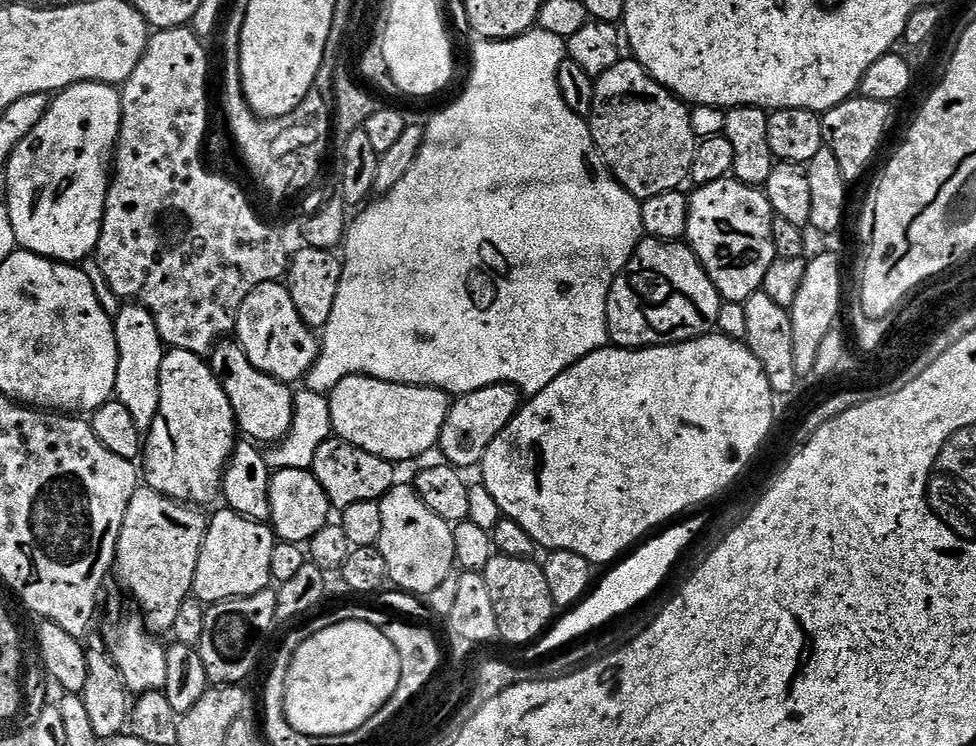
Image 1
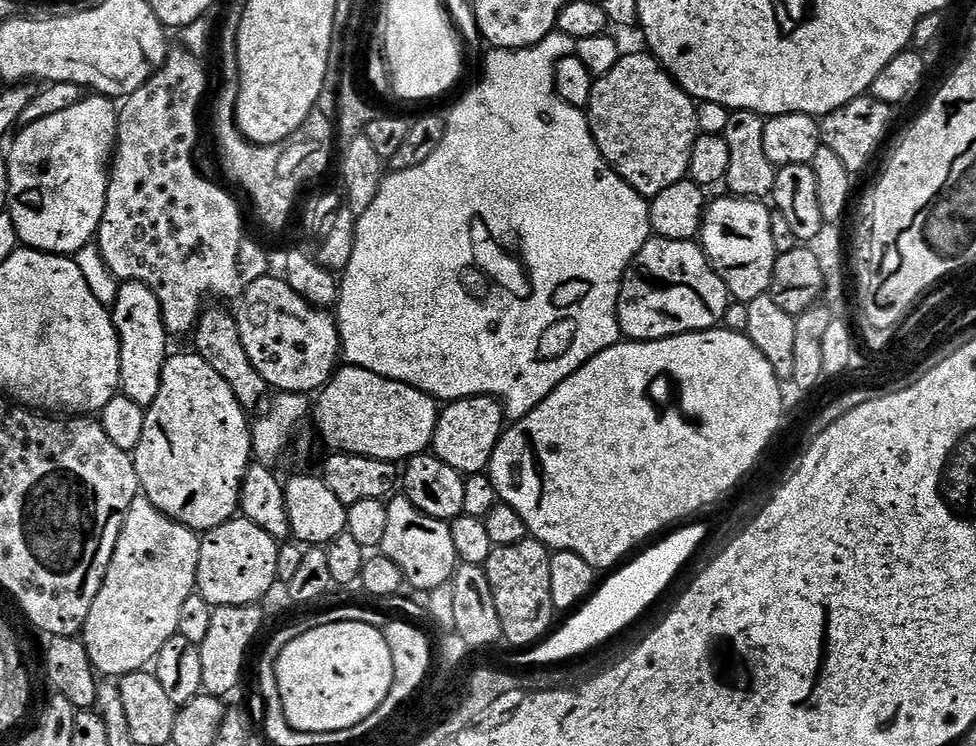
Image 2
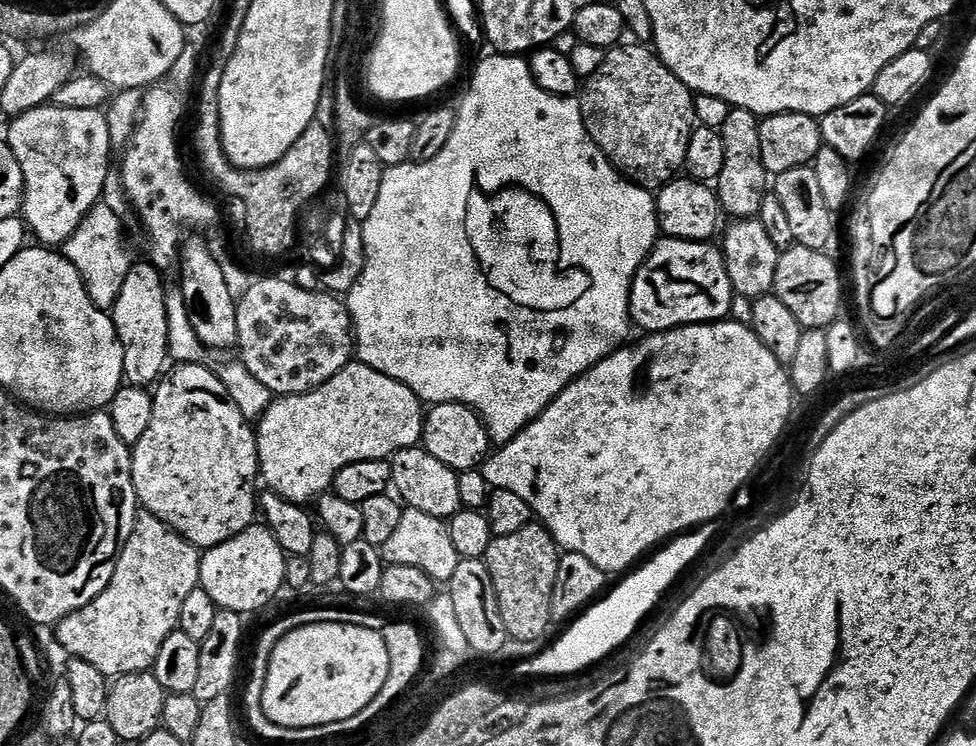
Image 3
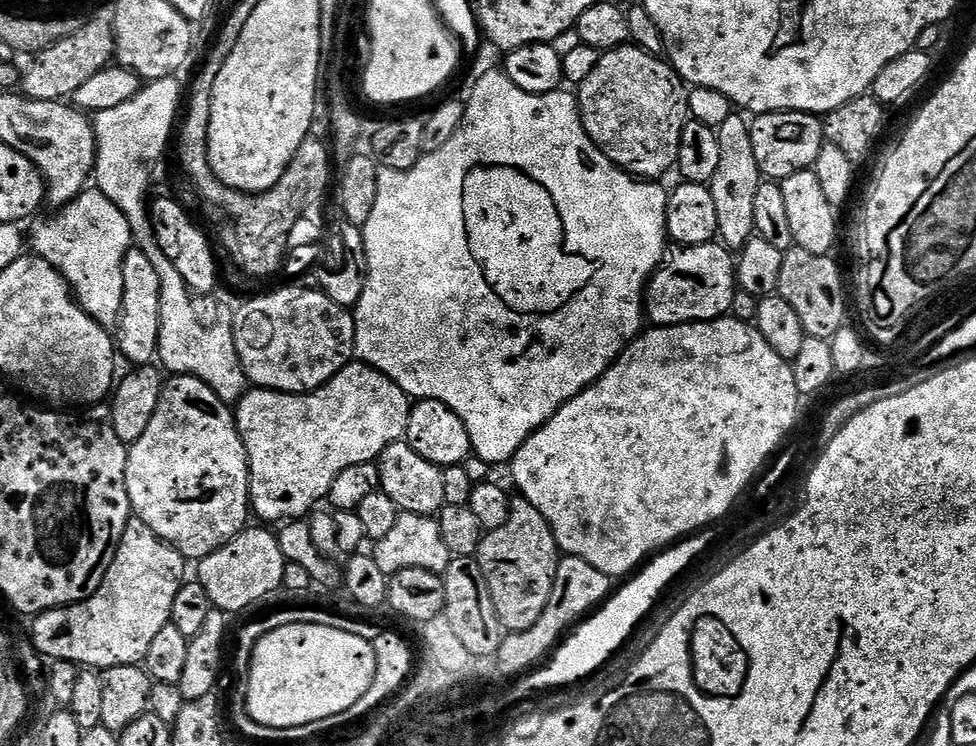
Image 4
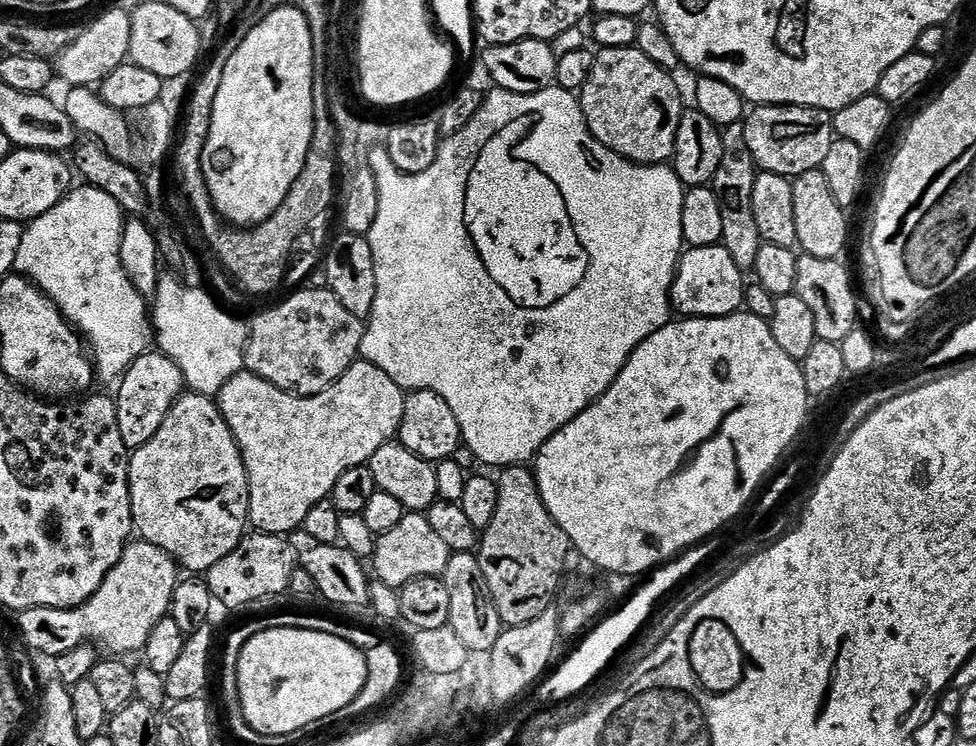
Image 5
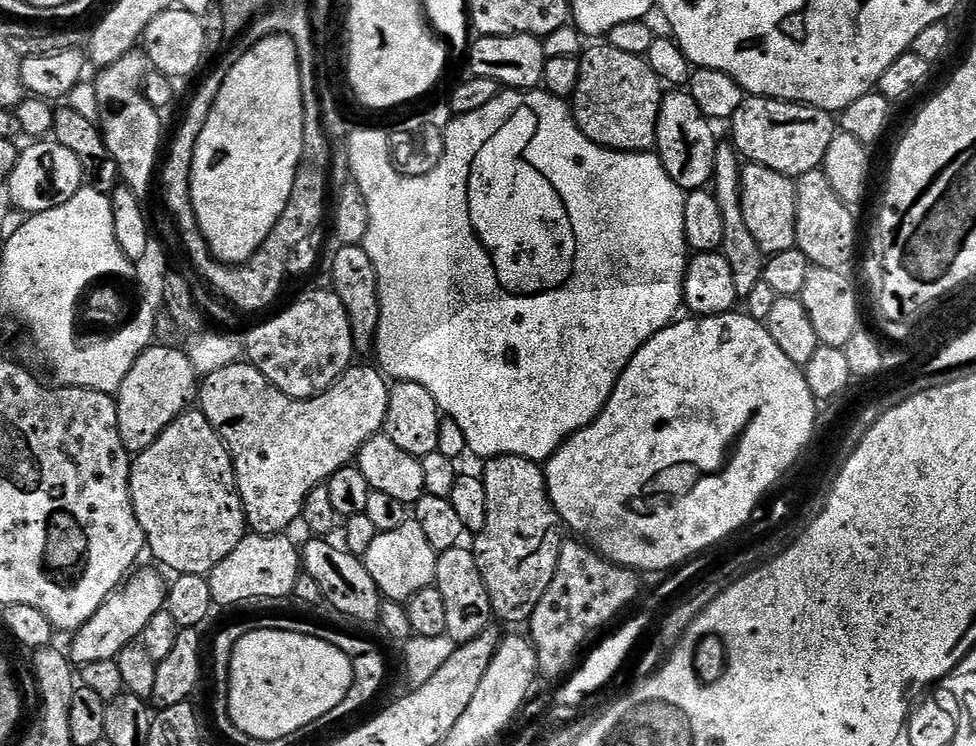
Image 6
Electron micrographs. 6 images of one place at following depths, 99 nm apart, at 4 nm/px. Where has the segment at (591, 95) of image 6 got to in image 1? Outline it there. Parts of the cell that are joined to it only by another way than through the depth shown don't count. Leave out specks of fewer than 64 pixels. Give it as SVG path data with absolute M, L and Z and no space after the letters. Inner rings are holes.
M622 58L606 74L595 77L594 106L590 117L592 137L600 157L604 159L616 181L643 202L654 198L654 194L666 194L683 189L692 175L694 154L698 138L694 134L689 105L664 88L635 58Z

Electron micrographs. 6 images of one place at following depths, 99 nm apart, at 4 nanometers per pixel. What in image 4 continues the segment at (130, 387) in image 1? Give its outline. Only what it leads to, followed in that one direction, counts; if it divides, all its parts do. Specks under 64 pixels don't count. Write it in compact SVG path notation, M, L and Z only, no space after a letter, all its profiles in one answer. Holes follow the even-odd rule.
M131 247L124 259L122 266L122 310L120 311L120 323L118 325L118 352L132 363L132 366L148 366L158 356L158 334L162 326L162 281L158 278L158 270L154 270L154 262L142 254L138 247Z

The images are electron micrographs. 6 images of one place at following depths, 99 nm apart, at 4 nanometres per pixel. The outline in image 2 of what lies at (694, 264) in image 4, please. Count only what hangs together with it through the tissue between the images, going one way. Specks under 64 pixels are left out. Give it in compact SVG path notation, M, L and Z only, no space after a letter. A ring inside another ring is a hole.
M653 235L624 273L624 280L620 283L616 317L621 333L629 341L661 340L687 332L705 332L708 328L717 327L723 321L729 303L728 287L712 269L712 263L696 240L667 240Z

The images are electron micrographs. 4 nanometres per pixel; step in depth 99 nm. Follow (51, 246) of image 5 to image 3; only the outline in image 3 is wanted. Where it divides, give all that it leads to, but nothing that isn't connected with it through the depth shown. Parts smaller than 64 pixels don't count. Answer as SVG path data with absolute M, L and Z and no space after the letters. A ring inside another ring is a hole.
M101 202L88 211L78 230L74 230L72 237L62 245L62 255L78 270L90 298L105 310L112 309L118 302L118 294L122 294L122 282L126 282L130 267L128 248L124 245L124 227L118 214Z

